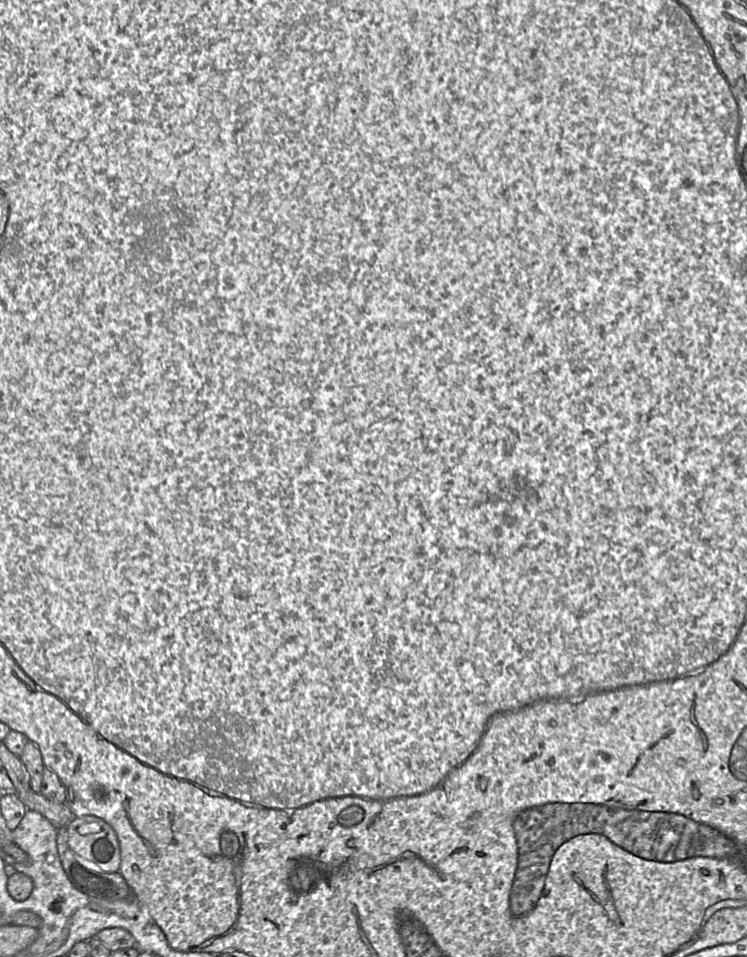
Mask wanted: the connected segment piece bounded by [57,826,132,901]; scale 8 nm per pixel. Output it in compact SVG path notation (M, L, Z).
M67 827L57 830L57 850L73 887L92 898L114 901L129 897L131 889L119 872L103 872L71 850L67 841Z

